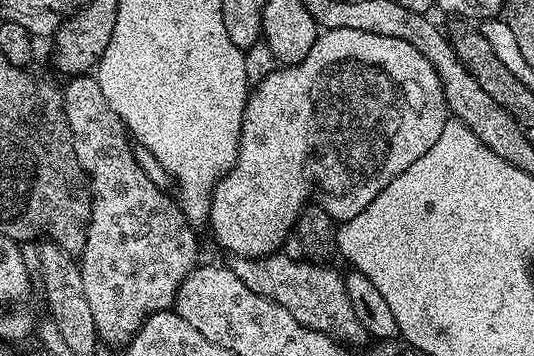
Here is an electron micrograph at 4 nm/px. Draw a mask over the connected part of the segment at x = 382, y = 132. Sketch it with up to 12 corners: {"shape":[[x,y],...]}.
{"shape":[[324,30],[248,95],[208,222],[267,258],[450,120],[406,40]]}

